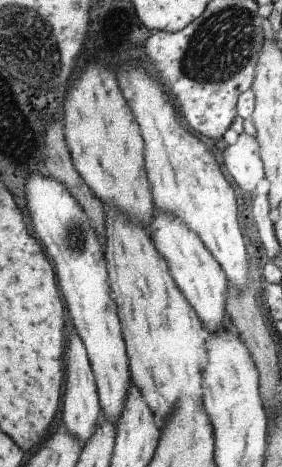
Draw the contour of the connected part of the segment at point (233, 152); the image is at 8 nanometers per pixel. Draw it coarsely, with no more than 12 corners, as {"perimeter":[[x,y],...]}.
{"perimeter":[[243,132],[228,145],[224,166],[254,194],[265,177],[259,142]]}

